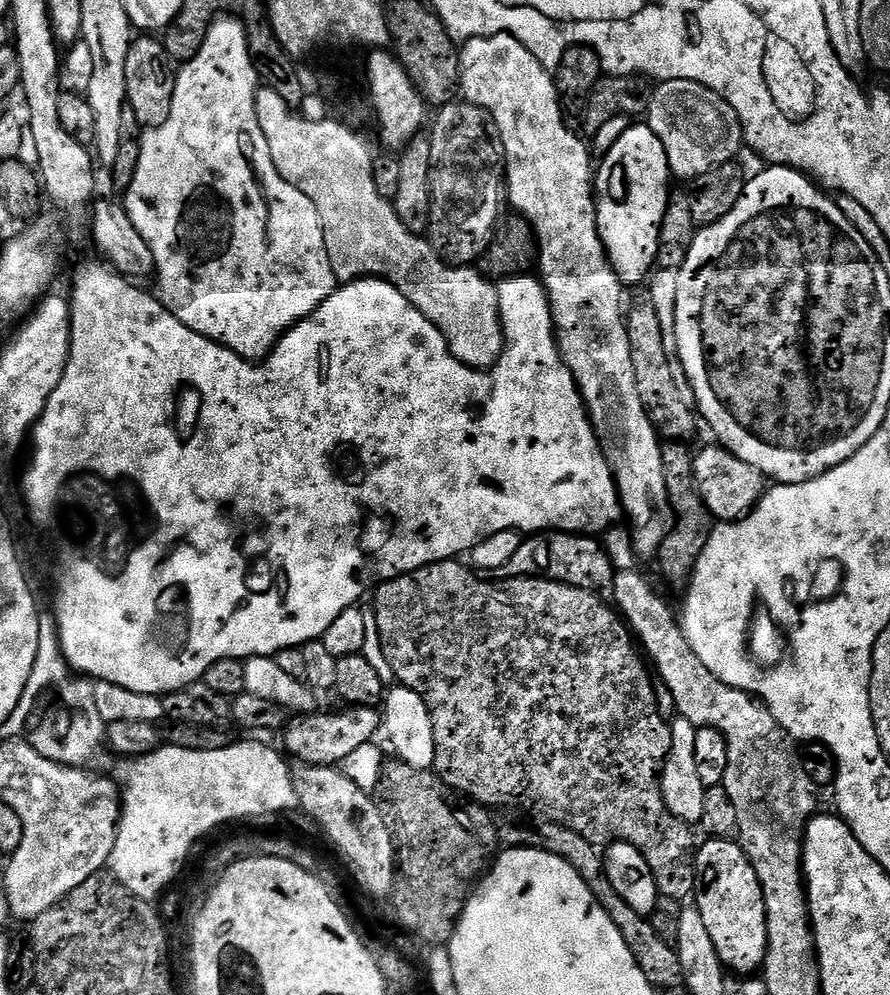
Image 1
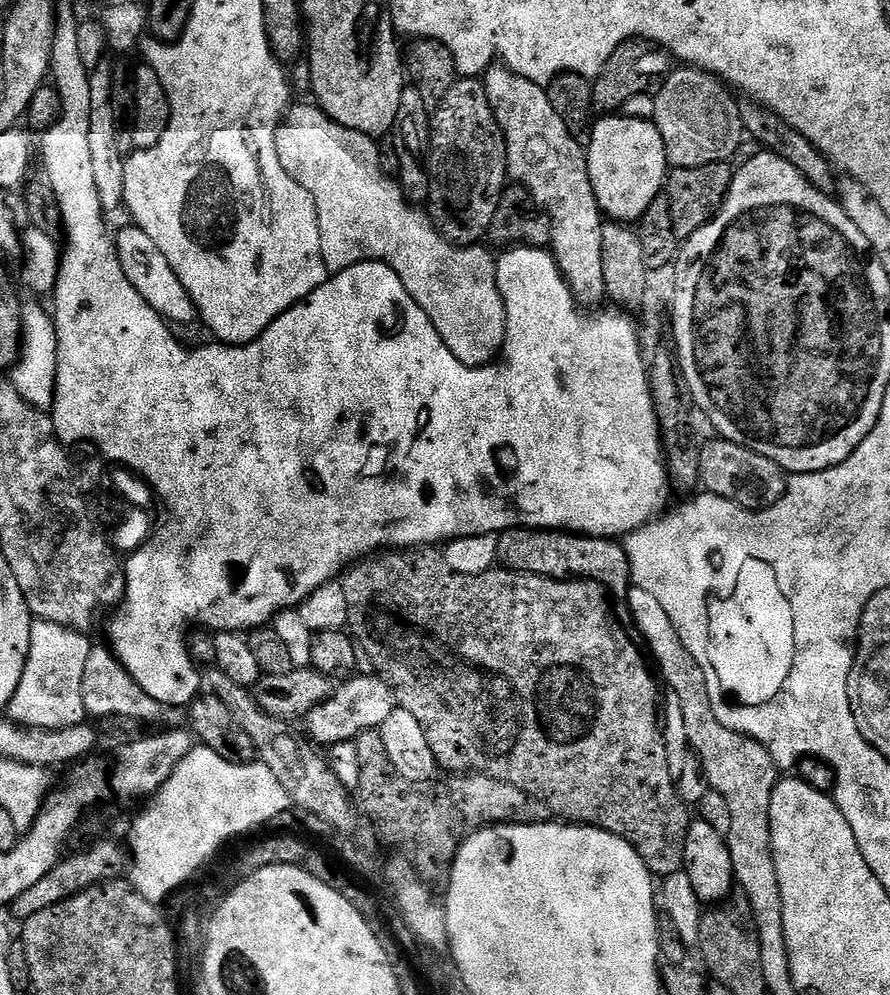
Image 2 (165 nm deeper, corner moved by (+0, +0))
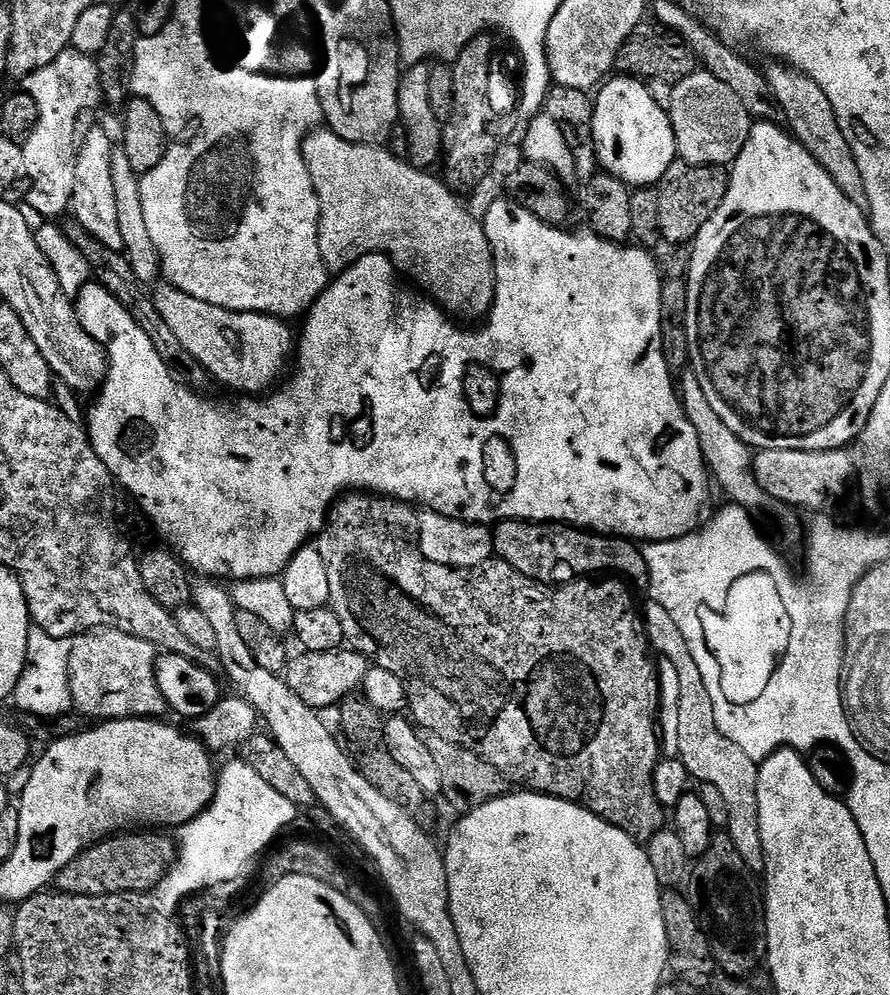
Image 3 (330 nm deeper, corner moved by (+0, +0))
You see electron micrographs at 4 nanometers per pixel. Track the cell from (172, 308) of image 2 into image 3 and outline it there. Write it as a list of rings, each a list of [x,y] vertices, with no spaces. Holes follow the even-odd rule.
[[[167,282],[157,283],[151,298],[178,342],[198,358],[215,383],[217,380],[240,392],[236,394],[264,394],[277,383],[276,376],[285,375],[294,356],[294,332],[292,336],[281,317],[261,312],[231,312],[222,306],[210,306],[210,302],[198,302]]]

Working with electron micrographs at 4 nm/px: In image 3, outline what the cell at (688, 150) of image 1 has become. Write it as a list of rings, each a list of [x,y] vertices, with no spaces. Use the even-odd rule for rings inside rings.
[[[697,70],[671,85],[672,97],[666,100],[668,117],[674,130],[679,159],[687,164],[731,165],[738,158],[746,138],[750,138],[753,118],[730,86],[714,78],[714,74]]]

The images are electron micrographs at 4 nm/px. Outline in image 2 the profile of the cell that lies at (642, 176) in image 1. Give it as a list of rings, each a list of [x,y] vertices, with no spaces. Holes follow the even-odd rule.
[[[624,114],[605,115],[600,118],[600,121],[597,119],[591,125],[592,141],[586,144],[588,177],[592,183],[598,206],[605,217],[616,222],[636,222],[646,214],[650,202],[654,202],[654,198],[661,195],[670,165],[662,142],[662,134],[656,129],[655,123],[648,118],[639,120],[636,116],[620,115]]]

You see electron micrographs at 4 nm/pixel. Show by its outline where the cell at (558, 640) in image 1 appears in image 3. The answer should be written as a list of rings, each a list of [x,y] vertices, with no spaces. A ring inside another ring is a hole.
[[[352,490],[332,505],[324,529],[315,537],[314,549],[321,555],[330,580],[329,605],[338,622],[342,622],[345,641],[367,656],[375,667],[390,670],[390,674],[402,678],[408,691],[407,711],[425,733],[446,738],[446,742],[454,742],[478,754],[521,789],[576,804],[637,842],[651,840],[653,834],[666,824],[666,809],[654,794],[654,770],[662,759],[662,740],[658,735],[660,678],[650,655],[641,609],[632,601],[633,589],[620,578],[604,578],[599,582],[592,578],[577,578],[567,584],[549,586],[518,574],[518,570],[499,558],[473,568],[438,566],[438,562],[430,562],[422,554],[414,527],[418,516],[412,511],[413,505],[403,500],[389,500],[387,496]]]

